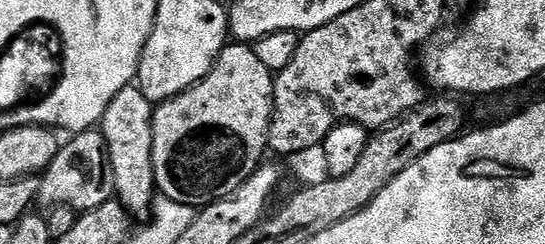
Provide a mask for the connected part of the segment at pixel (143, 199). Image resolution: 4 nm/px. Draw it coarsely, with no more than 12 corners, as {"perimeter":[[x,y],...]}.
{"perimeter":[[122,88],[98,123],[115,197],[147,215],[158,194],[154,104]]}

